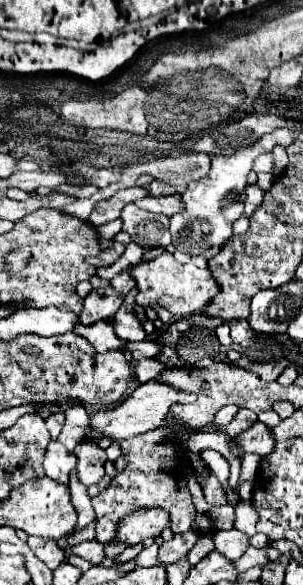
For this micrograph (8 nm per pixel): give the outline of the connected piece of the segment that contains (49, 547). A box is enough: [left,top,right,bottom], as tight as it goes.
[29,537,67,569]

